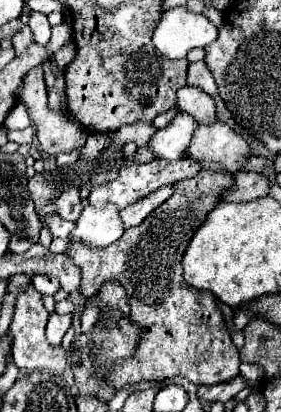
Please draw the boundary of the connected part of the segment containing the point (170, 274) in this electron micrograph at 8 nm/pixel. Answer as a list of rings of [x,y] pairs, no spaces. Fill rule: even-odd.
[[[200,169],[196,177],[178,181],[172,197],[154,209],[138,227],[126,229],[116,243],[104,249],[80,243],[68,245],[68,255],[74,265],[82,269],[80,293],[90,297],[102,283],[110,279],[120,281],[130,297],[130,317],[142,327],[142,339],[134,357],[108,371],[108,383],[114,389],[176,375],[182,375],[196,385],[216,385],[238,375],[240,355],[224,325],[214,295],[186,285],[180,265],[194,231],[206,221],[222,195],[230,191],[230,185],[234,185],[232,173]]]

